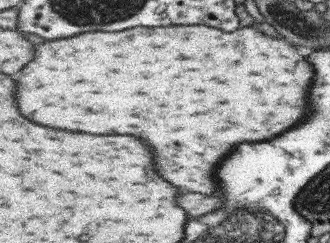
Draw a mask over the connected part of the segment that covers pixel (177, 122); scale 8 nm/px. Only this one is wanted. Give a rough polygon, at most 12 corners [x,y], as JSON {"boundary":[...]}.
{"boundary":[[255,25],[36,45],[18,107],[136,135],[210,195],[308,115],[314,67]]}

